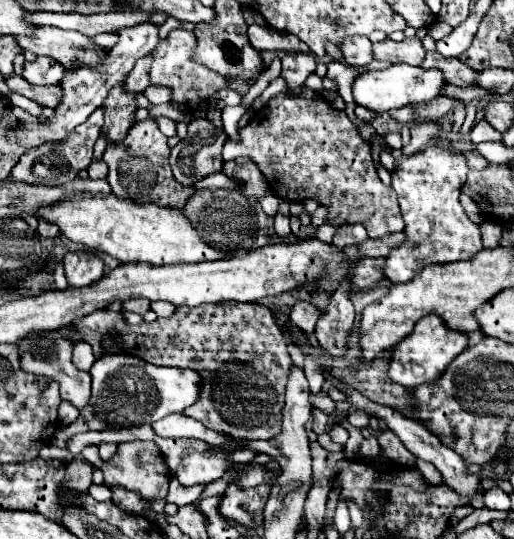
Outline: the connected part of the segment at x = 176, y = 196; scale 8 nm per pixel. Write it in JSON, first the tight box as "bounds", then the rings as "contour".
{"bounds":[102,119,194,211],"contour":[[[154,119],[134,123],[132,129],[128,131],[128,137],[120,141],[120,145],[108,145],[102,157],[104,163],[108,165],[108,183],[112,187],[112,193],[124,199],[128,197],[132,199],[132,195],[136,195],[134,197],[136,203],[148,201],[160,207],[182,211],[188,199],[194,195],[194,189],[184,187],[174,179],[168,165],[168,153],[170,147],[166,145],[166,137],[158,129],[158,123]]]}

